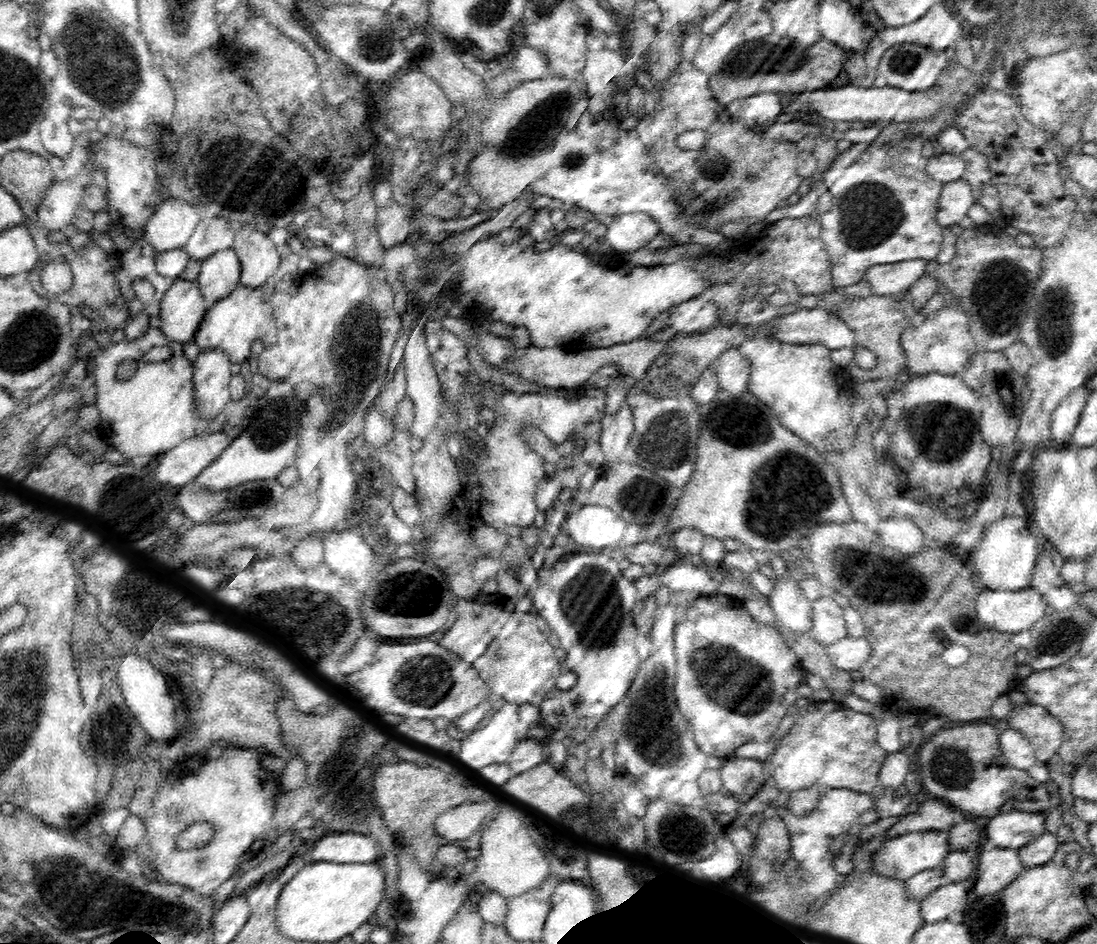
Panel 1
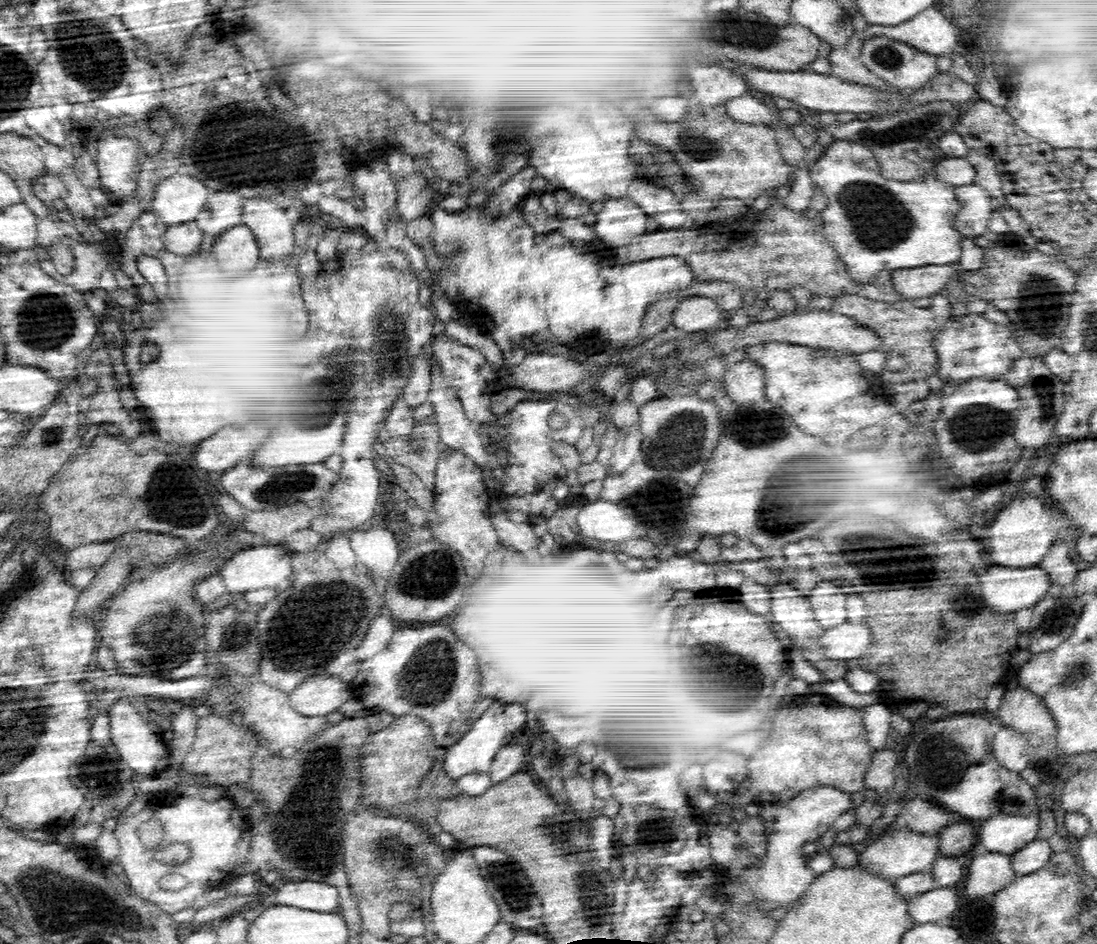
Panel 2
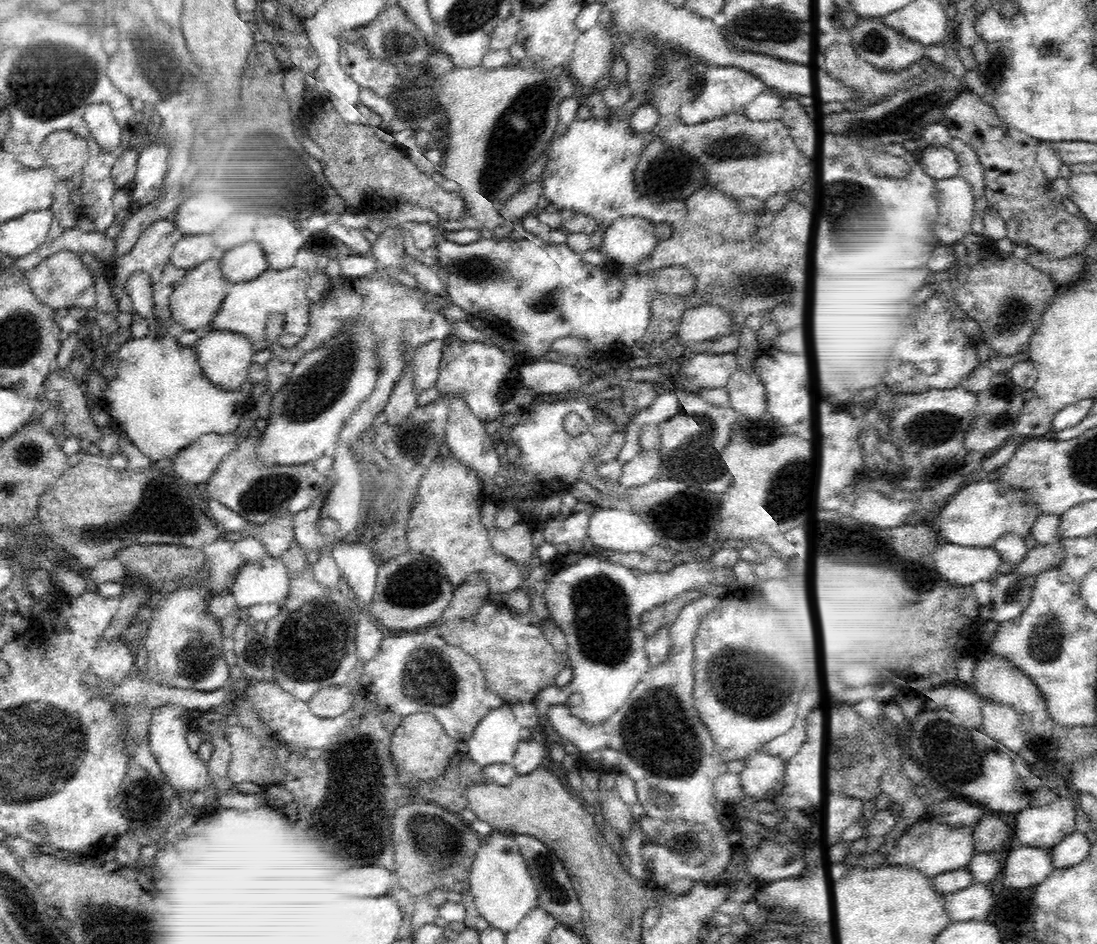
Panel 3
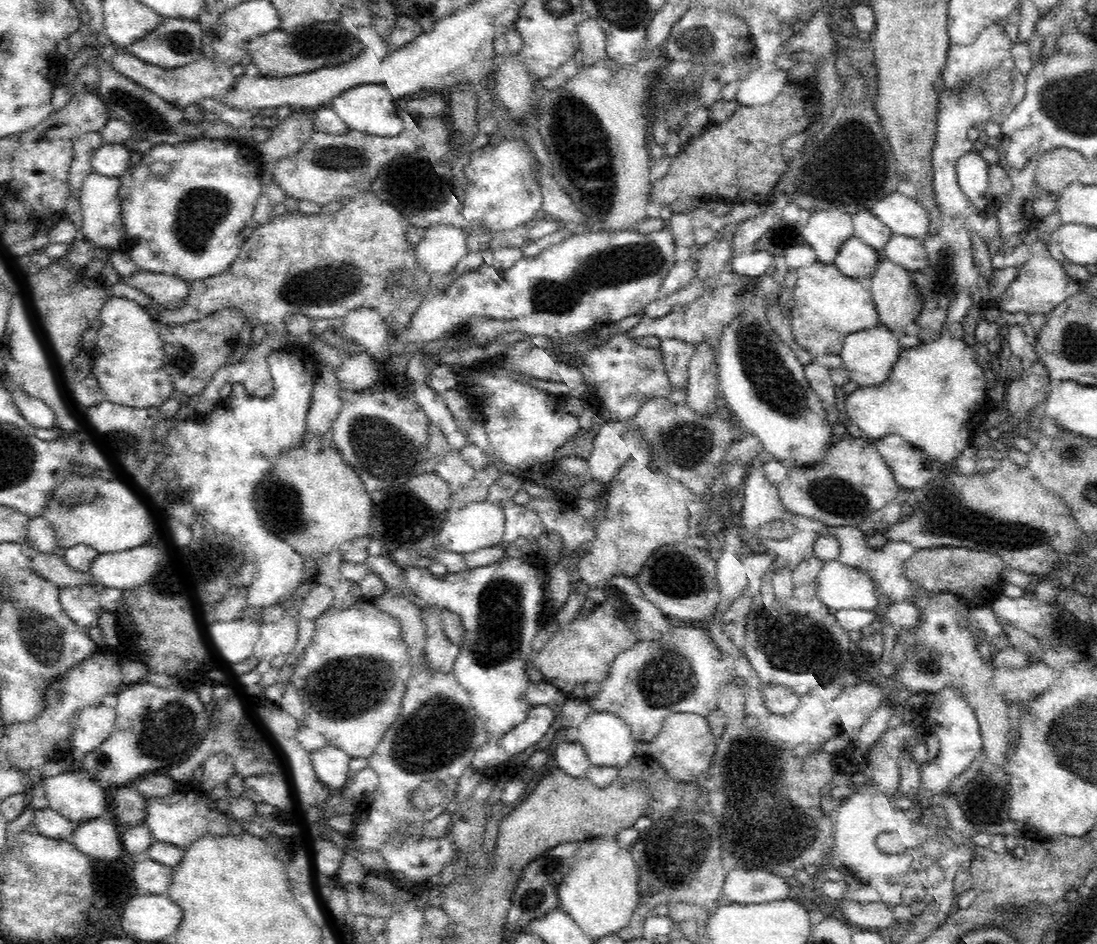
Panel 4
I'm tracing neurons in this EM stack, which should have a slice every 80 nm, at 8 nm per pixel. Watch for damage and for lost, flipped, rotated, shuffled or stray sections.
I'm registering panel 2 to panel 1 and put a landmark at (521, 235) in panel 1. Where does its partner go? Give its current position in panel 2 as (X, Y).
(519, 225)

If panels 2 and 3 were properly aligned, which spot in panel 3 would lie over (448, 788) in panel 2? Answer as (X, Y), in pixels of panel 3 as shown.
(477, 777)

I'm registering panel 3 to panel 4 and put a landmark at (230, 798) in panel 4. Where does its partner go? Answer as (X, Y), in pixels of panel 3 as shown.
(883, 824)

